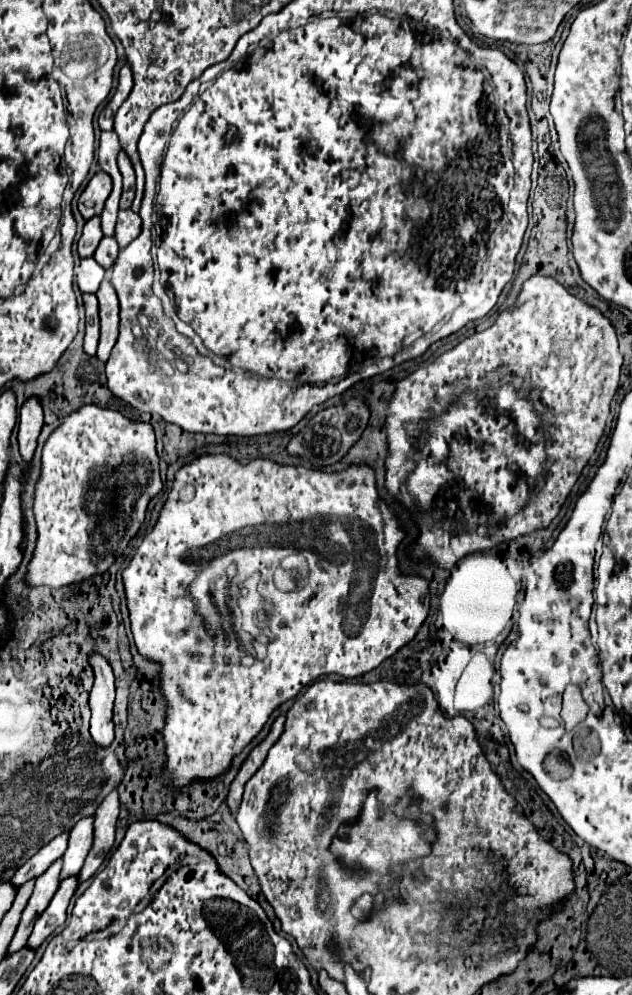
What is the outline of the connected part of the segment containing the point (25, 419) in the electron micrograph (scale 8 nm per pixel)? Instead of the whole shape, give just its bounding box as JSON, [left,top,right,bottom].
[18,396,44,460]

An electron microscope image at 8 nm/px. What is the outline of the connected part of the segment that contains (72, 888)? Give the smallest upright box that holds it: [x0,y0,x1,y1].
[28,876,80,948]

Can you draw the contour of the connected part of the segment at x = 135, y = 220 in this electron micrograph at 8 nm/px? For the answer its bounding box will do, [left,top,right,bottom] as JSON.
[114,210,140,248]

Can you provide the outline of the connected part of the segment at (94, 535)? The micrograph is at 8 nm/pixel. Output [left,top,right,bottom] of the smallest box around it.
[24,404,162,590]

